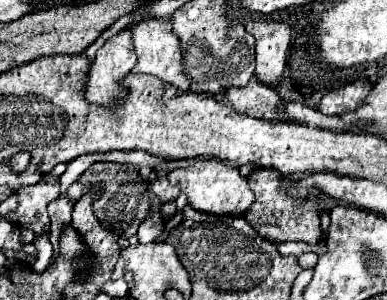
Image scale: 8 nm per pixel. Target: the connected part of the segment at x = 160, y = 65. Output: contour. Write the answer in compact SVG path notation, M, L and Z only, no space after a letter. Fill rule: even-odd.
M146 19L138 25L134 25L132 27L132 43L134 43L134 51L138 55L134 73L156 75L166 83L176 85L180 91L188 91L190 81L182 69L182 49L180 49L178 35L172 31L172 19Z

